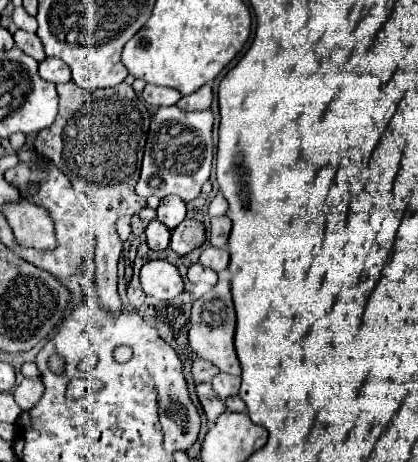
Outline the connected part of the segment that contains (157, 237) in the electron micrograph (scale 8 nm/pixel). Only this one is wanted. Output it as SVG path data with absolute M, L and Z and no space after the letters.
M152 220L146 226L144 234L146 234L146 242L152 250L166 250L170 244L170 230L158 220Z

